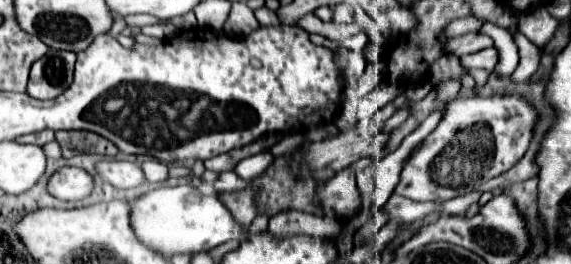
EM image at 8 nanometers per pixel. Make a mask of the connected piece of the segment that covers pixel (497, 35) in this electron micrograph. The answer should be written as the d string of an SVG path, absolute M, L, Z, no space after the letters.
M485 23L481 27L481 33L487 33L495 41L495 49L499 51L499 61L497 61L493 73L497 77L509 77L515 71L515 67L519 65L519 51L517 51L515 41L511 39L511 33L493 23Z

